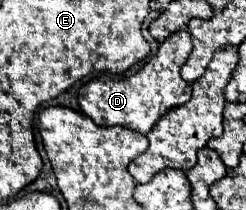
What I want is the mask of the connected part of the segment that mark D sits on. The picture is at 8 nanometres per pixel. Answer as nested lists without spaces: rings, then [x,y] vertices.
[[[178,30],[160,44],[156,56],[150,58],[136,74],[124,78],[114,78],[104,74],[86,82],[78,92],[80,110],[88,118],[92,118],[94,124],[98,126],[124,126],[148,134],[164,112],[182,106],[190,100],[192,86],[184,82],[180,76],[180,68],[186,62],[190,50],[192,50],[190,34],[186,30]]]

